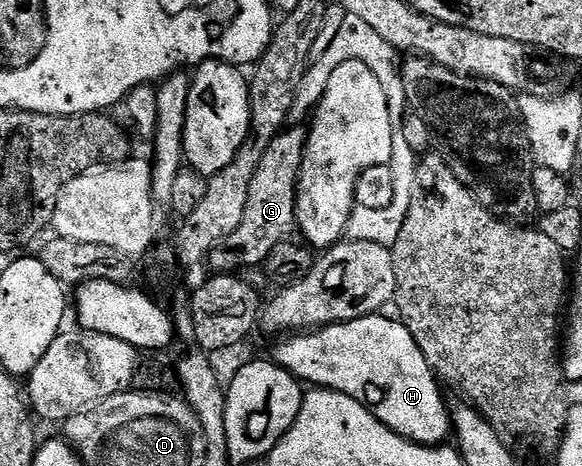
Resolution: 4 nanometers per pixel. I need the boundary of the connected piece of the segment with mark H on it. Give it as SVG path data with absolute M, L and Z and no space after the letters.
M374 314L346 320L343 324L328 324L325 328L310 330L304 334L289 334L277 344L271 353L272 359L280 368L285 368L298 380L321 390L342 392L355 402L365 405L370 414L383 426L387 426L404 440L412 444L441 446L446 443L445 435L451 432L451 412L445 409L445 400L441 397L442 385L433 375L431 366L419 350L411 330L400 319Z

